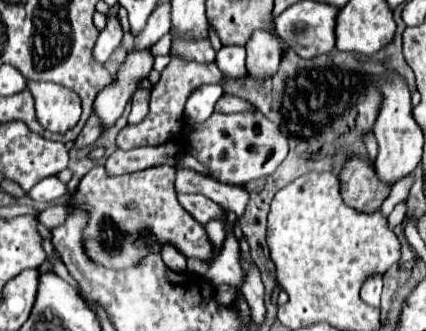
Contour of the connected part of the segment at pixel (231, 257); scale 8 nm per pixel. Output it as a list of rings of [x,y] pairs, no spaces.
[[[229,212],[225,226],[226,238],[223,250],[209,264],[209,270],[205,272],[207,280],[211,280],[213,286],[229,284],[229,286],[237,288],[241,284],[241,278],[243,278],[243,270],[241,270],[241,264],[239,264],[239,242],[237,242],[237,238],[233,234],[232,225],[235,219],[236,215],[233,212]]]

